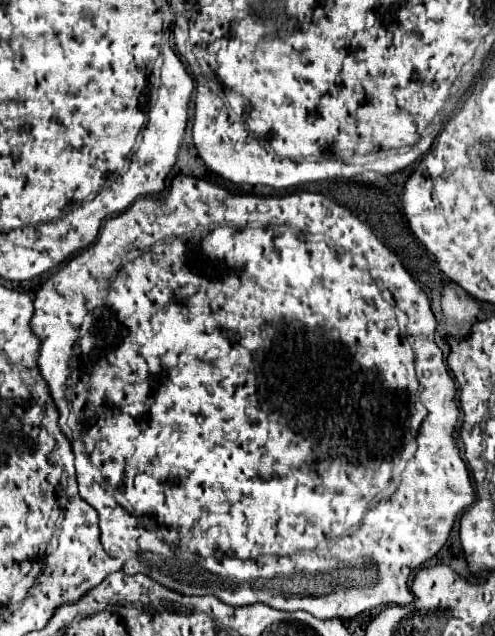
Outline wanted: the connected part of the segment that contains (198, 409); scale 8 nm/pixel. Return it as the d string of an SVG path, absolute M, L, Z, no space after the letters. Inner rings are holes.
M177 175L171 181L167 201L147 197L137 199L125 213L107 219L103 229L99 229L99 235L101 239L97 237L93 245L75 255L67 265L63 265L63 269L41 285L35 297L31 329L41 341L39 369L49 383L53 401L57 403L61 415L59 427L71 441L75 453L79 493L99 513L101 543L105 551L111 557L125 559L123 573L145 573L157 583L183 595L215 595L233 607L265 603L281 611L307 611L317 619L349 619L363 611L391 605L391 601L395 601L395 605L411 603L413 595L407 591L409 575L413 569L419 569L425 561L437 555L445 545L455 519L473 503L475 491L467 465L463 463L453 439L459 409L453 401L455 383L449 377L443 353L435 343L435 315L427 295L411 279L399 257L373 235L369 225L325 195L309 191L296 191L284 196L229 193L219 185L189 175ZM91 311L93 323L87 335L91 347L87 353L81 353L79 367L73 375L73 395L69 403L69 387L65 385L71 369L67 367L73 345L79 339L81 321ZM293 355L305 357L307 365L293 367ZM421 393L427 417L417 437L417 451L413 455L415 467L409 467L407 463L397 483L397 465L405 449L405 433L409 431L409 397L421 401ZM108 481L125 499L113 495L115 489Z

